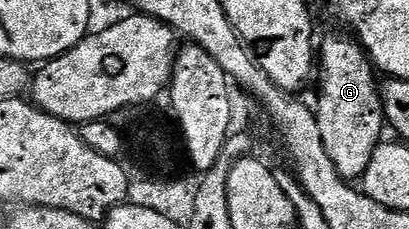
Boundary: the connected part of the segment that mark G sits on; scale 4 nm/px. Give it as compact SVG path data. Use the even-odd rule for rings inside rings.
M347 33L344 34L332 34L328 39L325 40L324 43L321 44L321 46L319 43L318 78L320 74L320 99L318 99L317 102L314 102L314 109L316 112L316 119L318 120L318 129L322 131L322 144L326 144L326 156L330 156L330 160L334 160L334 164L338 168L341 178L345 180L360 180L363 179L366 168L370 164L370 156L374 156L374 148L380 145L382 141L382 135L380 135L380 133L382 133L383 130L386 130L386 119L384 116L384 102L382 99L380 99L381 87L378 85L378 82L376 86L376 77L378 77L378 74L373 67L372 59L369 58L367 52L364 50L363 46L356 41L355 37L349 36Z

